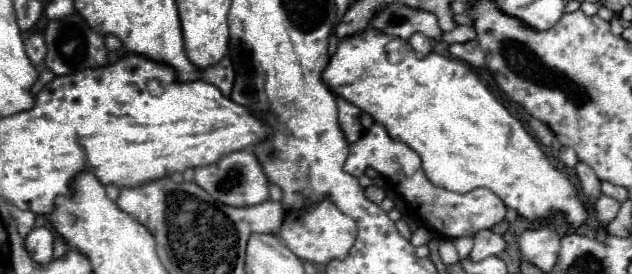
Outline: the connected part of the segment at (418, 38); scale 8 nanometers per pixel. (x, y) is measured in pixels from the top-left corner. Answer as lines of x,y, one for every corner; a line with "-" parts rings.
414,34
408,42
410,42
410,46
414,48
414,52
418,56
426,56
426,54
432,52
432,44
430,44
430,40
424,34

